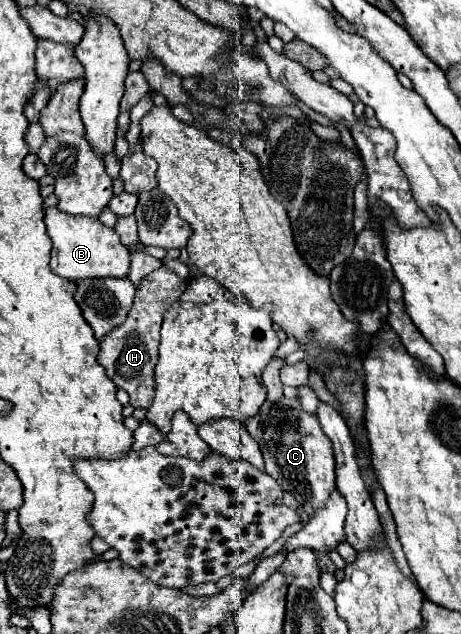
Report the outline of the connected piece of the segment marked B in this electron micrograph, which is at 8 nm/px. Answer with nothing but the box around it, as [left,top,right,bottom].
[45,206,129,282]

